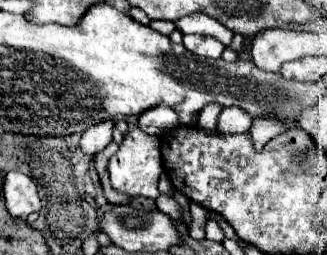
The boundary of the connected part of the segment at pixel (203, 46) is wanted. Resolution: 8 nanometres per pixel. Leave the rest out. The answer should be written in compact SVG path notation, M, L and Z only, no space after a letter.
M198 34L184 36L184 46L186 46L186 50L190 50L192 54L202 56L202 58L218 60L222 56L222 44L210 36L198 36Z

